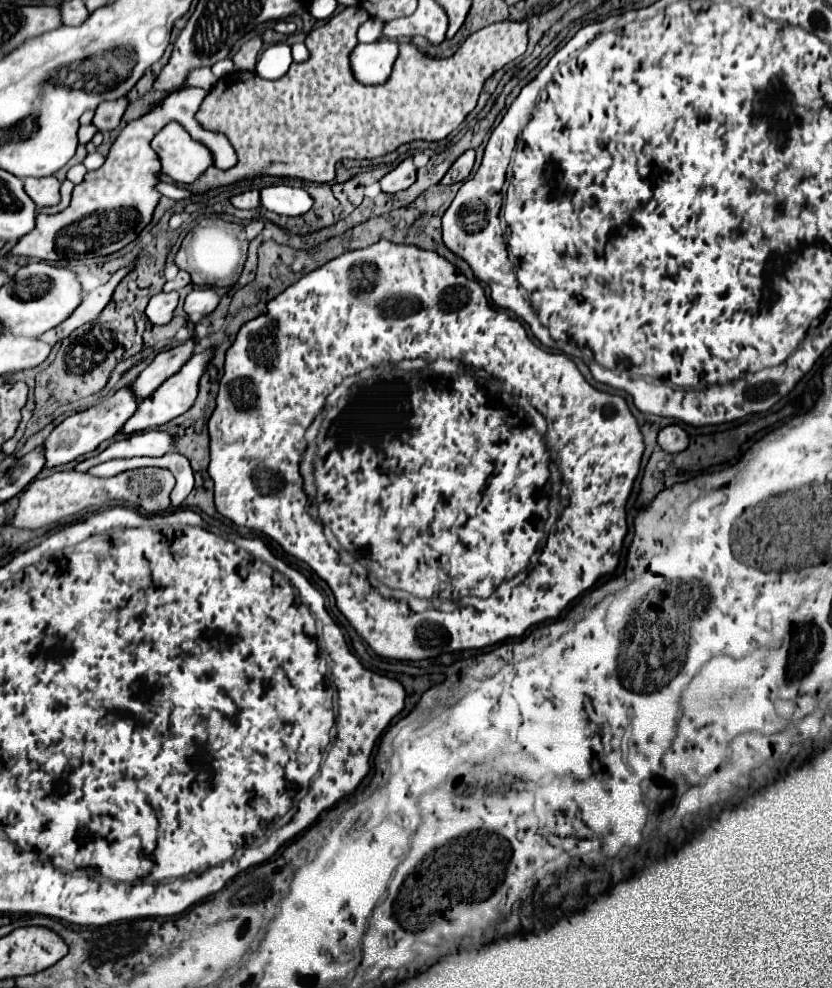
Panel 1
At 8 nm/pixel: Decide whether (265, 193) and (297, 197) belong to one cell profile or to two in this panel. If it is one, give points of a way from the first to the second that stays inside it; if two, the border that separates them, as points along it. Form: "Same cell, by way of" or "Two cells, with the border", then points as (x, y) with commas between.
Same cell, by way of (281, 194)

